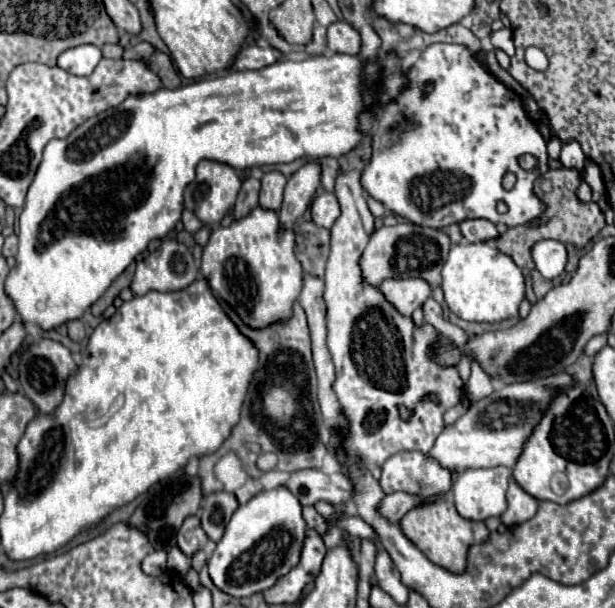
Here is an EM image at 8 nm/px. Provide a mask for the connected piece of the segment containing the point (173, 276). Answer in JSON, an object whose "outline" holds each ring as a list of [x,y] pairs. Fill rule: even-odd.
{"outline":[[[167,239],[155,253],[137,261],[129,289],[133,295],[145,295],[147,291],[181,291],[195,279],[197,267],[191,251],[183,243]]]}

